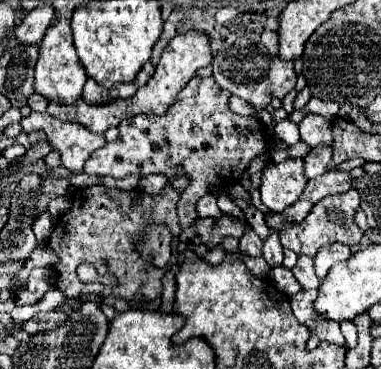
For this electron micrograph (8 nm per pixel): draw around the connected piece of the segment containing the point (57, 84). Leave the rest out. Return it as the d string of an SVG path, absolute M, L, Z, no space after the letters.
M61 19L47 29L47 33L39 45L39 59L35 65L35 83L33 83L35 93L43 95L51 103L71 105L81 97L85 81L87 81L87 75L83 73L83 65L79 65L79 59L77 59L75 45L71 41L69 21Z

